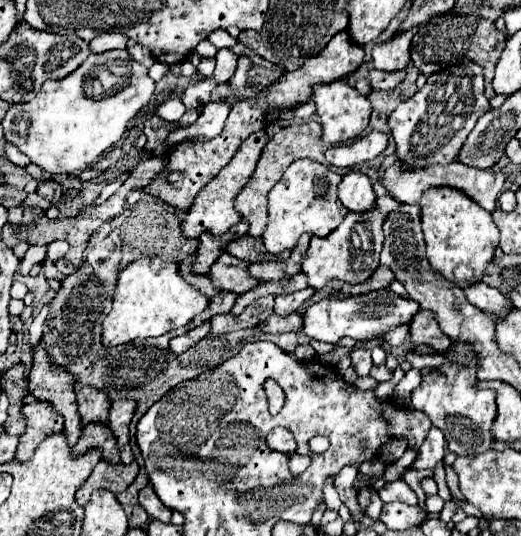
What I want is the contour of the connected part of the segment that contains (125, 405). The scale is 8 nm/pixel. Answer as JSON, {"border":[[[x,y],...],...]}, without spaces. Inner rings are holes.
{"border":[[[131,400],[113,402],[111,410],[109,410],[107,426],[111,428],[113,436],[119,440],[117,448],[119,448],[119,456],[121,456],[119,462],[121,464],[133,462],[133,452],[129,446],[129,422],[133,418],[133,410],[135,410],[135,402],[131,402]]]}

